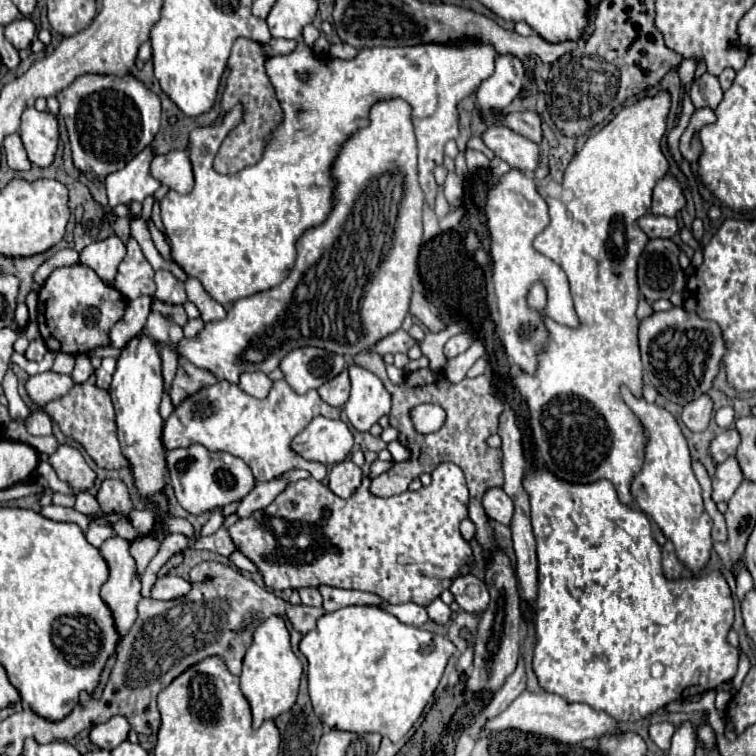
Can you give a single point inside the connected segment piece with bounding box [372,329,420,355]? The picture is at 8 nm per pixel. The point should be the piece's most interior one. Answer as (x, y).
(399, 342)

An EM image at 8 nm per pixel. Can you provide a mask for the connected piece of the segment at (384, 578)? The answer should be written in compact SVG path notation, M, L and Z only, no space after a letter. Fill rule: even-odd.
M440 463L432 473L432 483L428 487L420 487L418 491L404 491L400 495L380 499L368 489L370 477L364 477L358 491L350 499L342 499L314 477L300 479L290 483L262 511L254 511L254 515L238 519L228 529L228 535L236 549L258 567L264 585L272 591L330 585L370 591L394 605L412 601L426 607L450 587L454 577L470 573L474 553L470 541L466 541L460 533L460 521L466 517L468 507L468 489L458 465Z

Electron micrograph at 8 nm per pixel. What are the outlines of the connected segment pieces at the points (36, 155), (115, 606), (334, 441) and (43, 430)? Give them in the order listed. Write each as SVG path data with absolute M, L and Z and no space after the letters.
M28 107L22 113L20 137L30 163L38 167L50 167L60 139L60 125L56 115L48 111L40 113L34 107Z
M112 535L112 537L108 537L108 539L102 543L102 547L100 547L104 559L106 559L108 565L110 565L110 579L102 585L100 595L102 595L102 599L108 603L108 607L112 609L112 615L114 615L114 619L116 619L116 627L118 627L120 635L126 635L128 629L132 627L132 623L134 623L134 619L136 619L136 605L138 605L138 601L142 599L142 595L140 595L142 583L140 583L140 575L138 575L138 569L136 569L136 561L134 561L134 557L130 555L130 545L132 545L132 541L122 539L122 537L118 537L118 535Z
M316 417L312 423L294 437L292 449L304 459L334 465L346 459L352 449L352 433L342 419Z
M34 411L26 417L24 421L26 429L30 435L36 437L44 437L44 435L52 435L52 425L50 425L50 417L44 411Z

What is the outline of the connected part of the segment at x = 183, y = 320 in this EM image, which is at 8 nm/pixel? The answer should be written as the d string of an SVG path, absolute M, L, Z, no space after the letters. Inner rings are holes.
M154 301L152 311L162 313L164 317L172 319L174 323L178 323L178 325L182 325L182 327L188 323L188 317L186 317L186 311L184 311L184 305L166 305L166 303L158 303L158 301Z

